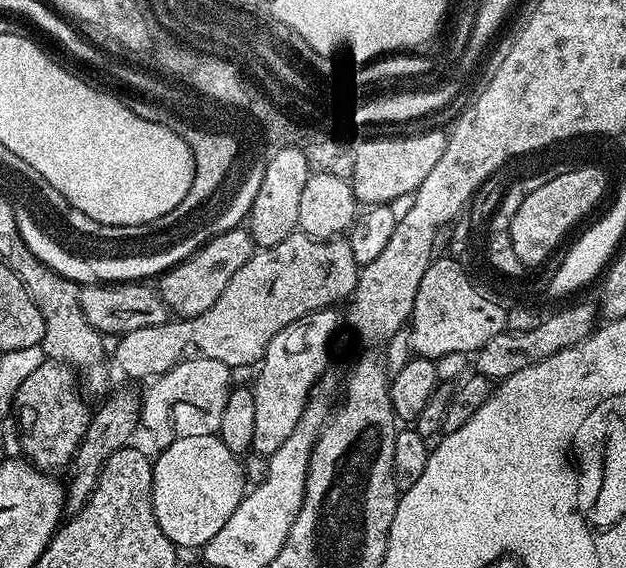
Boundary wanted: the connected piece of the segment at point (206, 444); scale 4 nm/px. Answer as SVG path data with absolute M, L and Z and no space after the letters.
M220 435L205 437L187 437L179 438L171 442L170 445L162 447L152 461L153 465L153 513L159 522L159 530L163 530L163 534L167 534L167 538L171 543L177 545L178 549L197 548L204 549L207 542L211 542L211 538L215 538L215 534L219 534L219 530L223 530L223 526L227 526L227 518L231 518L231 514L235 514L235 510L239 506L239 502L245 497L247 485L245 485L245 472L241 469L238 453L227 450L227 446L221 441Z

